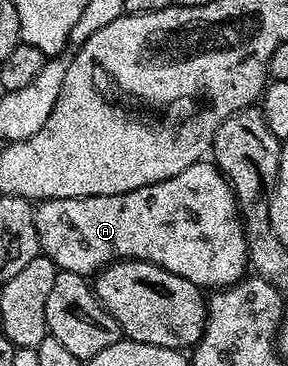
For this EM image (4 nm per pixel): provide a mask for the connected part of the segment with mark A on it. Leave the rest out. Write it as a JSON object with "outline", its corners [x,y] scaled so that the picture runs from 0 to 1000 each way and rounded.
{"outline":[[[715,432],[684,437],[667,454],[653,454],[653,464],[625,464],[625,475],[611,475],[569,497],[542,497],[528,508],[486,508],[486,519],[444,519],[431,530],[347,530],[344,536],[309,536],[306,541],[149,546],[122,566],[118,593],[125,596],[125,623],[139,650],[139,672],[146,675],[142,697],[174,708],[219,743],[247,743],[250,749],[278,749],[313,760],[351,743],[354,735],[372,732],[378,721],[403,719],[406,710],[510,710],[597,749],[625,749],[625,760],[653,760],[653,770],[684,776],[705,792],[792,787],[802,776],[826,773],[861,743],[854,631],[840,615],[840,582],[826,574],[826,544],[813,538],[813,514],[781,475],[764,467],[757,451]]]}

